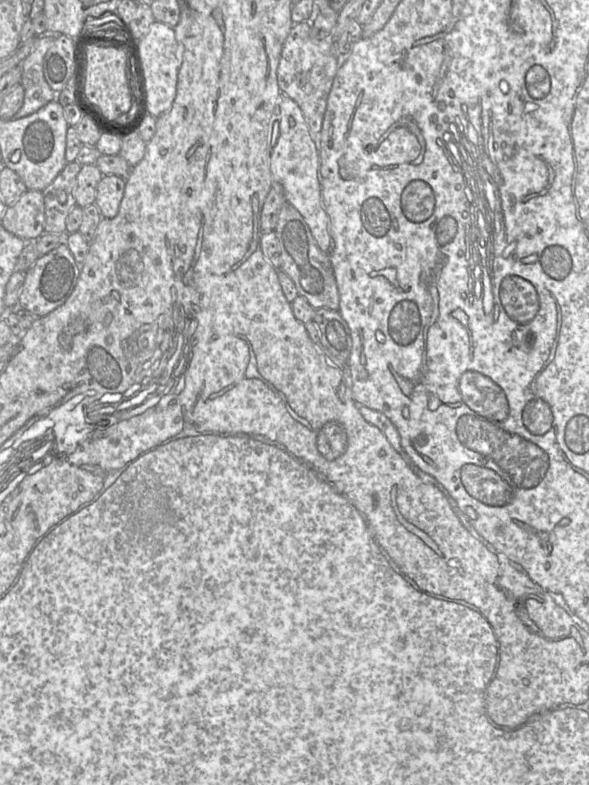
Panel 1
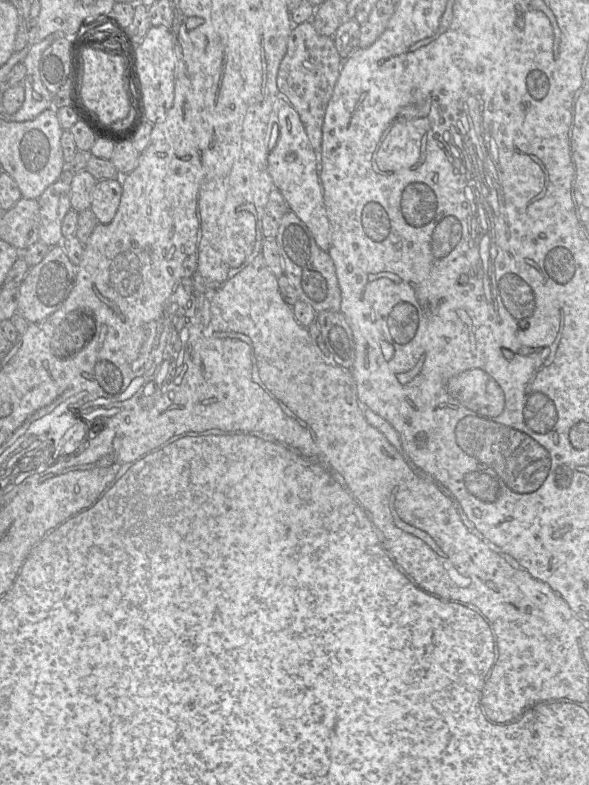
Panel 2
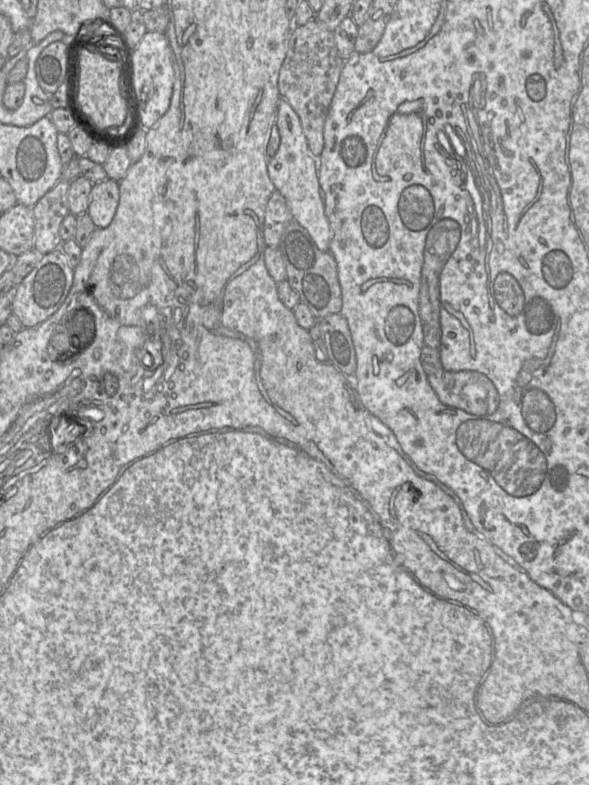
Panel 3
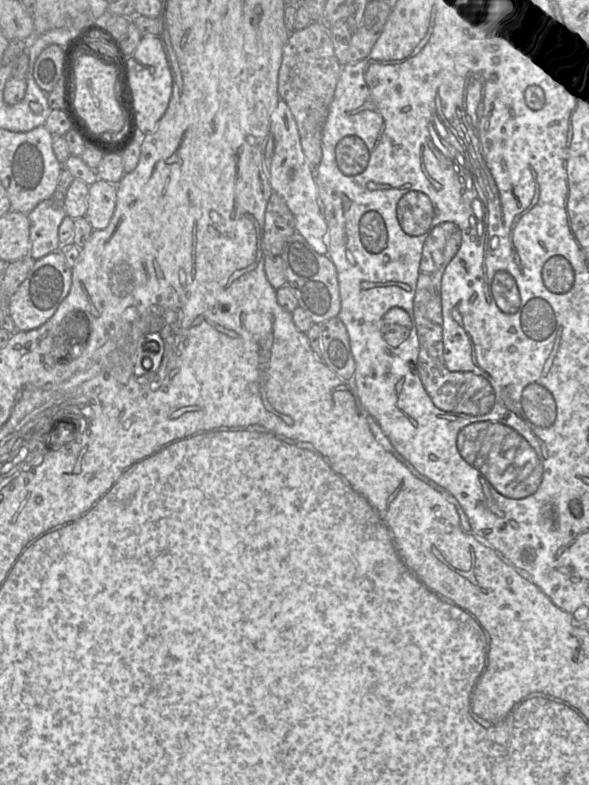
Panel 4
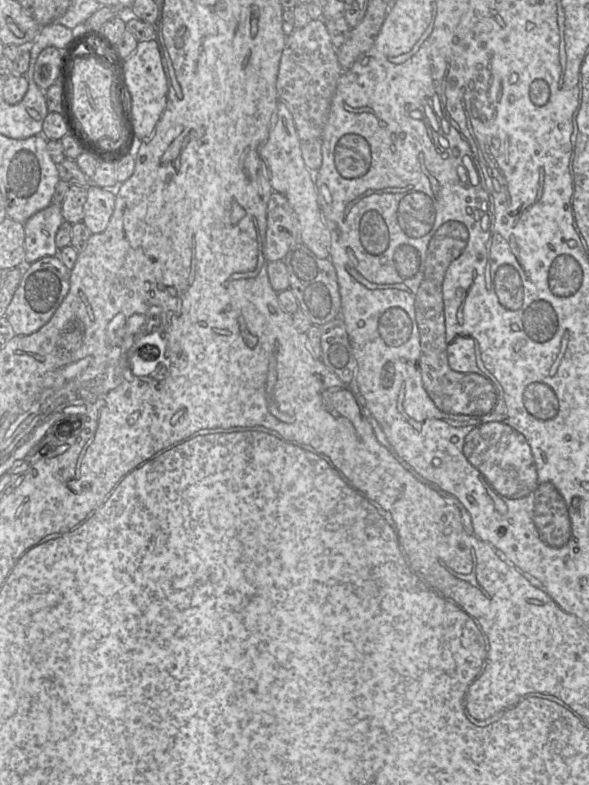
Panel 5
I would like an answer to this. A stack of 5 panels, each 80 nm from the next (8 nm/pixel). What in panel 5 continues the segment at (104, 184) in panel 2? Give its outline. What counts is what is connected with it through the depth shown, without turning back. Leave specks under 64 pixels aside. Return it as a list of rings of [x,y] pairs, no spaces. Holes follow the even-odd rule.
[[[93,183],[87,186],[83,223],[91,233],[100,233],[106,229],[114,206],[114,189],[101,188]]]

